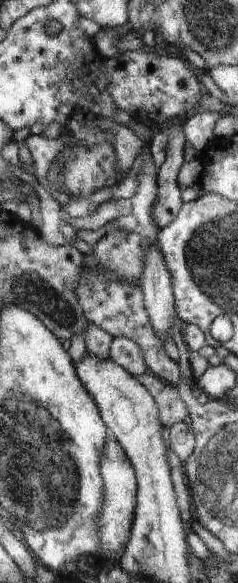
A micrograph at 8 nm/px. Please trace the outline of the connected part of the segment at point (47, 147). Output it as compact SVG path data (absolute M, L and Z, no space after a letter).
M41 134L37 136L30 135L26 149L30 150L32 154L38 178L45 178L47 176L52 164L59 159L64 148L65 141L62 137L53 140L48 139L48 137L42 137Z

